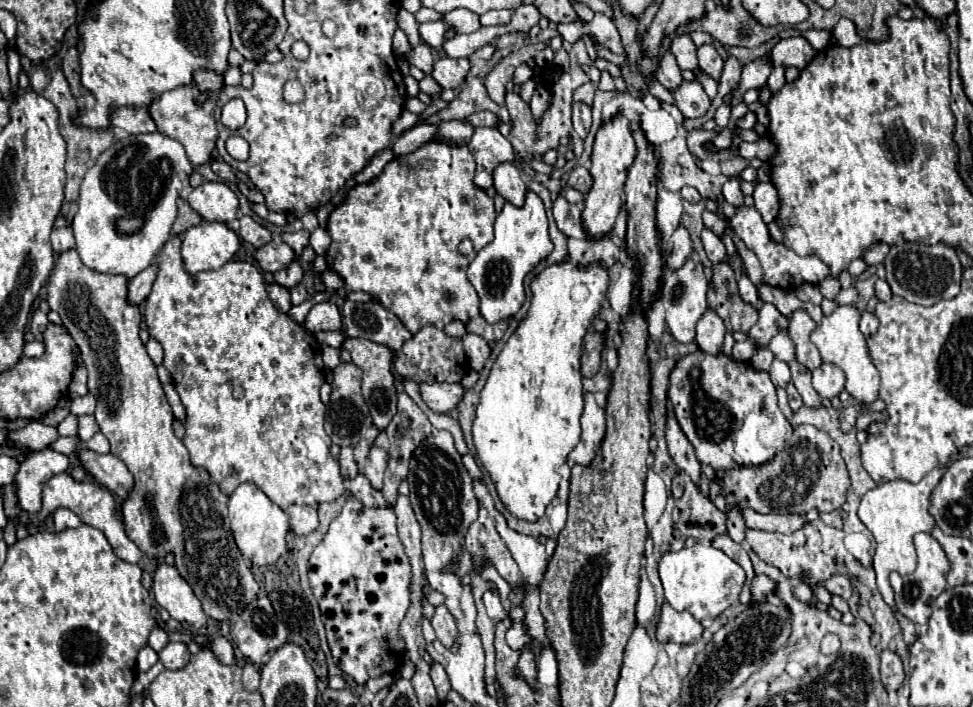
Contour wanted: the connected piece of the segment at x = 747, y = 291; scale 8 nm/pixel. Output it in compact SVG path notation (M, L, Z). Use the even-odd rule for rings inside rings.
M742 271L742 277L738 281L738 289L740 289L740 297L746 301L746 303L756 303L758 301L758 291L756 287L752 285L752 281L746 277L746 271Z

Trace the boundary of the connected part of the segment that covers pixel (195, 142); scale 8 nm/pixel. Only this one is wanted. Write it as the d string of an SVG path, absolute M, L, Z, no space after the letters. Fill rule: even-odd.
M202 69L202 71L194 73L190 85L162 93L148 107L148 113L154 119L158 131L168 135L168 137L172 137L172 139L176 139L178 143L182 143L184 149L186 149L188 159L194 165L208 163L210 157L212 157L212 151L216 147L218 131L216 131L216 121L214 121L214 109L216 109L216 103L218 103L218 97L220 97L222 89L224 89L224 77L214 73L214 71L210 71L210 69ZM204 91L208 93L208 97L206 97L206 101L202 105L198 105L196 99Z

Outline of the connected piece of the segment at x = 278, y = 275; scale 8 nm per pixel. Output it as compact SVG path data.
M296 261L296 263L292 263L292 267L286 267L284 271L276 271L274 279L284 289L292 289L294 285L298 285L302 281L302 267L300 267L300 263Z

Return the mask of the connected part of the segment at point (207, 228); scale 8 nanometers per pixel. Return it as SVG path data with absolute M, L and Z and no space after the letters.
M204 221L182 233L182 259L188 273L220 269L238 249L238 235L226 223Z

